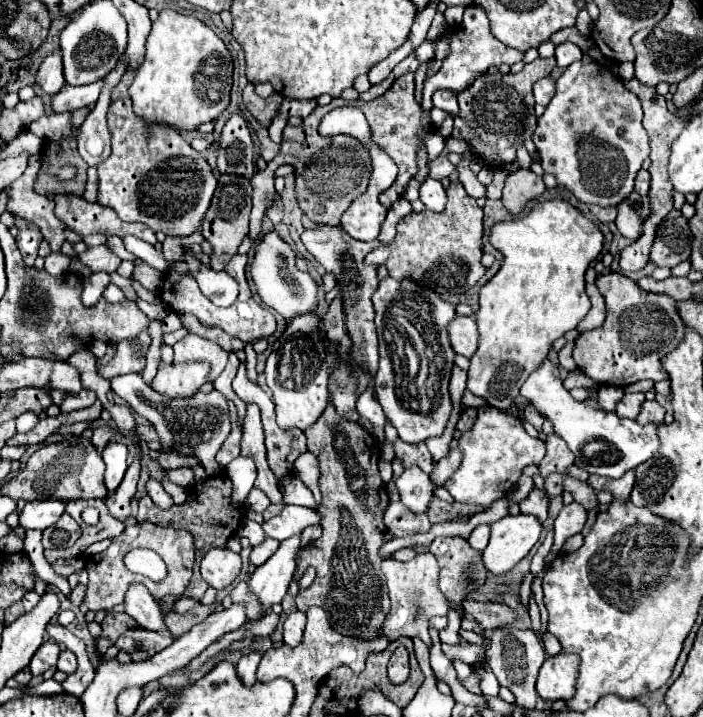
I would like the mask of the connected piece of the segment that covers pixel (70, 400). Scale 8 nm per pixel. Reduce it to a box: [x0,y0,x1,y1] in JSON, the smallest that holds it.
[61,390,95,412]

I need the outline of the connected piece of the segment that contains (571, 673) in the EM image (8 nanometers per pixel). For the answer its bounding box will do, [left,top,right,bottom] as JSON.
[537,654,579,700]

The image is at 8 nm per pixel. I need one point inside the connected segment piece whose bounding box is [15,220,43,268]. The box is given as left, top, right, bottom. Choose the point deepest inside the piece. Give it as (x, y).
(29, 238)

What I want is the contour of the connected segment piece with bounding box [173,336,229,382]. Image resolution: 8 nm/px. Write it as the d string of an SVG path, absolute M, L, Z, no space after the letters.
M187 336L183 340L179 340L175 346L175 360L173 364L187 364L187 362L209 362L211 364L211 372L207 376L209 382L213 382L225 368L227 364L227 352L217 346L215 342L209 342L205 338L199 338L199 336Z

